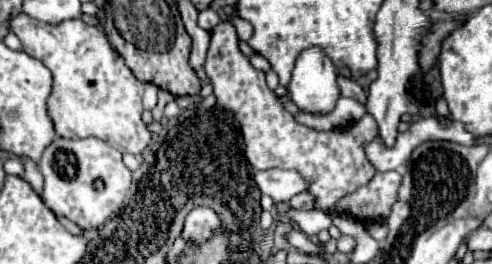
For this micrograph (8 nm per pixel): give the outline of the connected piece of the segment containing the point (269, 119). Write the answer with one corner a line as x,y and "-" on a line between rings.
229,20
219,22
215,30
211,30
211,44
203,70
213,84
217,106
223,114
233,118
235,126
241,130
245,156
255,172
269,168
297,170
303,178
307,178
305,192
311,194
315,198
315,206
325,212
329,212
339,198
355,192
375,176
375,166
371,166
363,154
363,146
377,136
377,122
373,116
363,114
359,122
327,132
319,132
297,122
267,86
265,72
253,68
249,58
239,50
239,36

